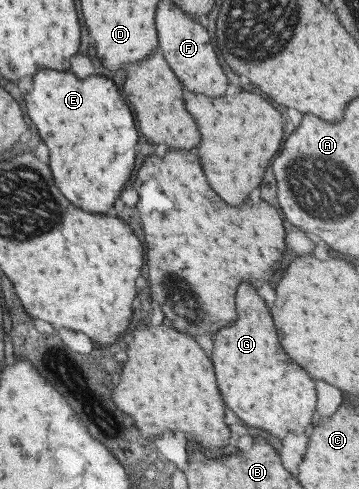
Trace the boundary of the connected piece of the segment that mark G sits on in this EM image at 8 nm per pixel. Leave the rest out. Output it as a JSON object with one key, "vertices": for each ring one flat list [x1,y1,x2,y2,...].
{"vertices":[[241,284,237,290,237,312,239,320,219,330,213,338,213,366,225,406,247,426,265,430,279,440,289,432,302,434,313,424,311,418,315,416,317,400,315,382,285,356,267,306,249,284]]}

